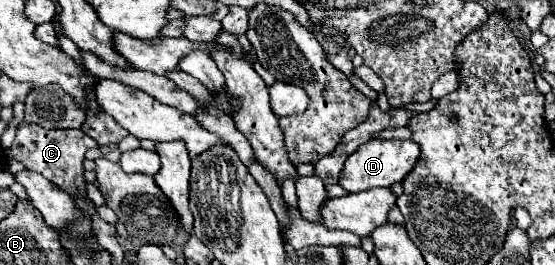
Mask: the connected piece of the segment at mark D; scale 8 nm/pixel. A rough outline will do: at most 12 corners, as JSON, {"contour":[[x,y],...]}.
{"contour":[[370,139],[344,163],[350,193],[402,181],[418,143]]}

